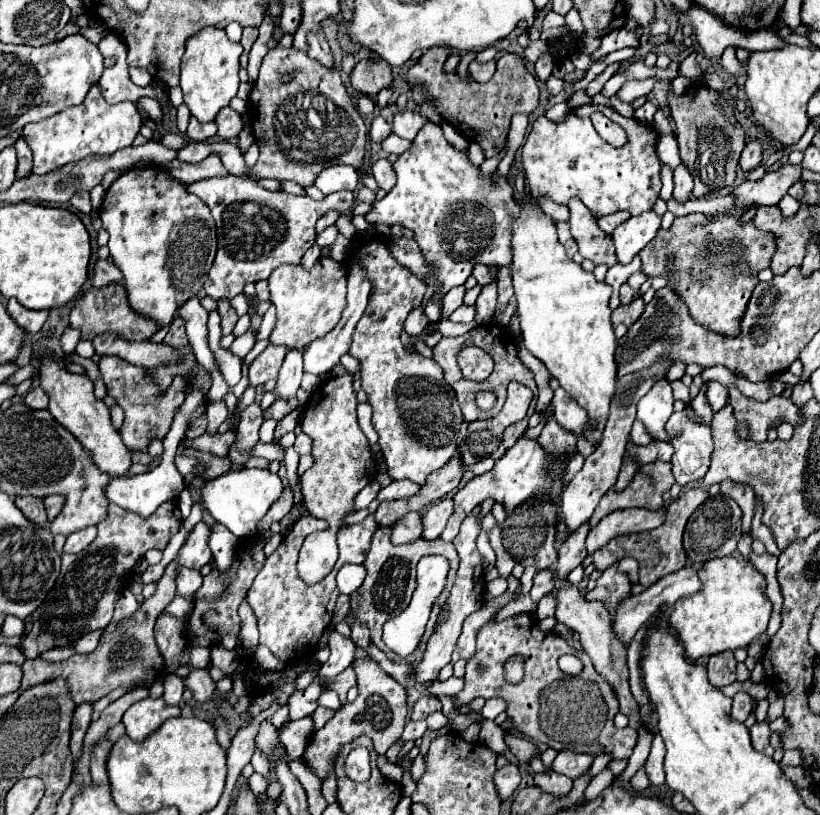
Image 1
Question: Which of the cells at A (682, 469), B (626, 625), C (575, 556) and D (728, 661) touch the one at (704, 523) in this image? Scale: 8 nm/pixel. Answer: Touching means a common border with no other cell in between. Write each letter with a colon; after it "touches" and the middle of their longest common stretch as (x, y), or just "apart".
A: apart
B: touches (695, 563)
C: apart
D: apart

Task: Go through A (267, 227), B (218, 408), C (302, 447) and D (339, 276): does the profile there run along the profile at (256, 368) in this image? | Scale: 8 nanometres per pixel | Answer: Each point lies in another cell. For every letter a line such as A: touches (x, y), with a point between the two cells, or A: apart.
A: apart
B: apart
C: apart
D: touches (280, 344)

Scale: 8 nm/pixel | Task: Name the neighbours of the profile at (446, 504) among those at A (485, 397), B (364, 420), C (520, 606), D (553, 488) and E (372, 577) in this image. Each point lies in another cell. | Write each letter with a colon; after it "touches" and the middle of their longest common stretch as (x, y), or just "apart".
A: apart
B: apart
C: apart
D: touches (449, 517)
E: touches (430, 539)

